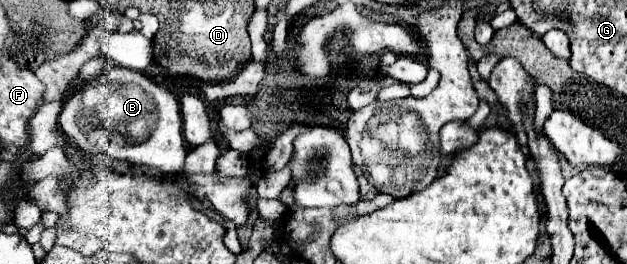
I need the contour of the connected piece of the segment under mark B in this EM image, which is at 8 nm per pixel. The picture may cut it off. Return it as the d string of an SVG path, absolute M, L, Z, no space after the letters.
M111 67L107 73L85 83L85 87L65 103L59 125L79 149L91 155L105 153L115 159L129 159L161 169L163 173L181 171L187 157L183 119L173 93L155 85L139 71L125 67Z

